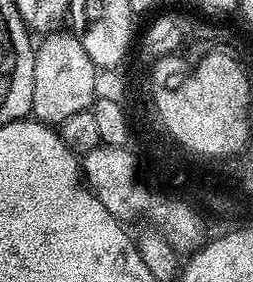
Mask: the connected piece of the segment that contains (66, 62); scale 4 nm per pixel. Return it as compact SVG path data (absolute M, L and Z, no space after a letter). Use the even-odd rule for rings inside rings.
M55 31L47 34L34 55L32 83L32 113L43 125L56 127L61 118L76 115L76 111L90 109L96 100L99 70L73 32Z

